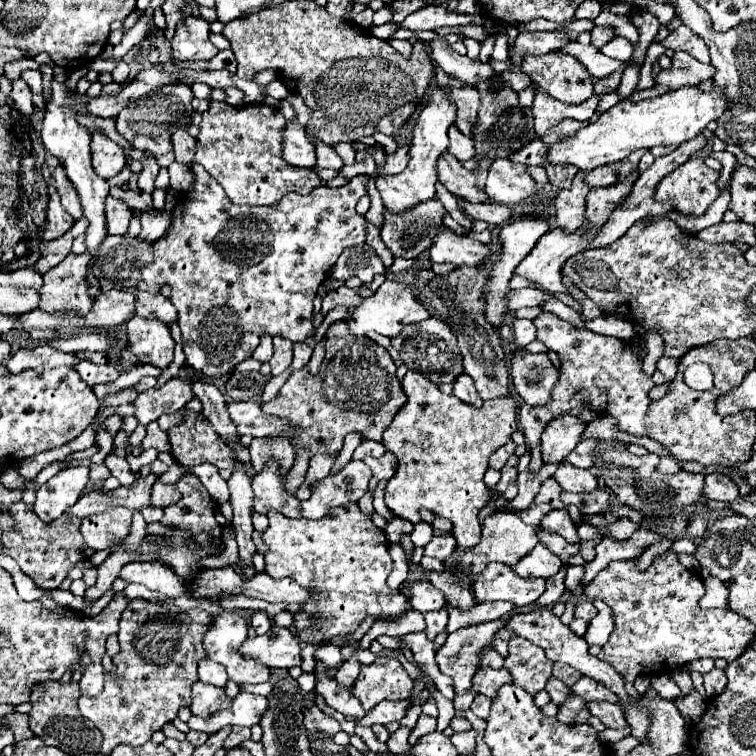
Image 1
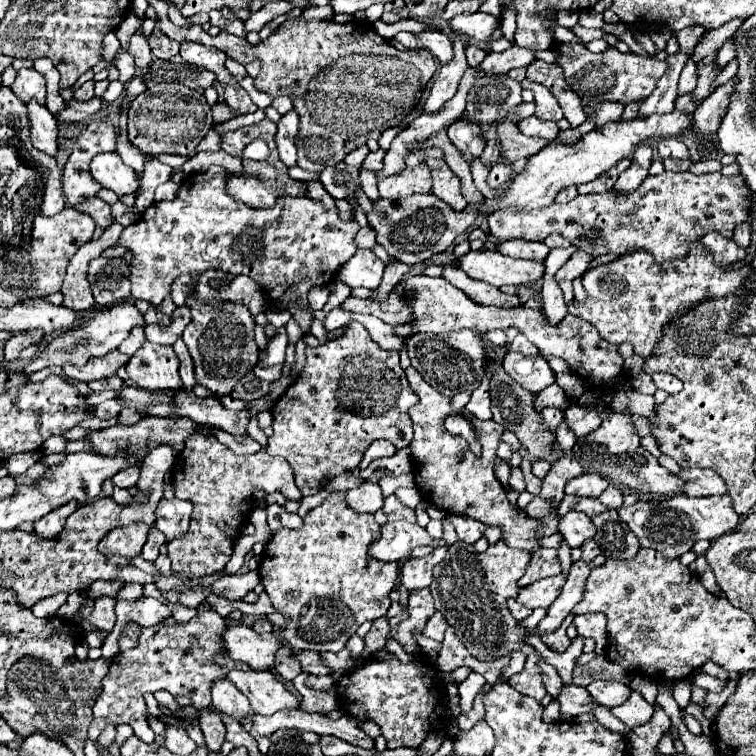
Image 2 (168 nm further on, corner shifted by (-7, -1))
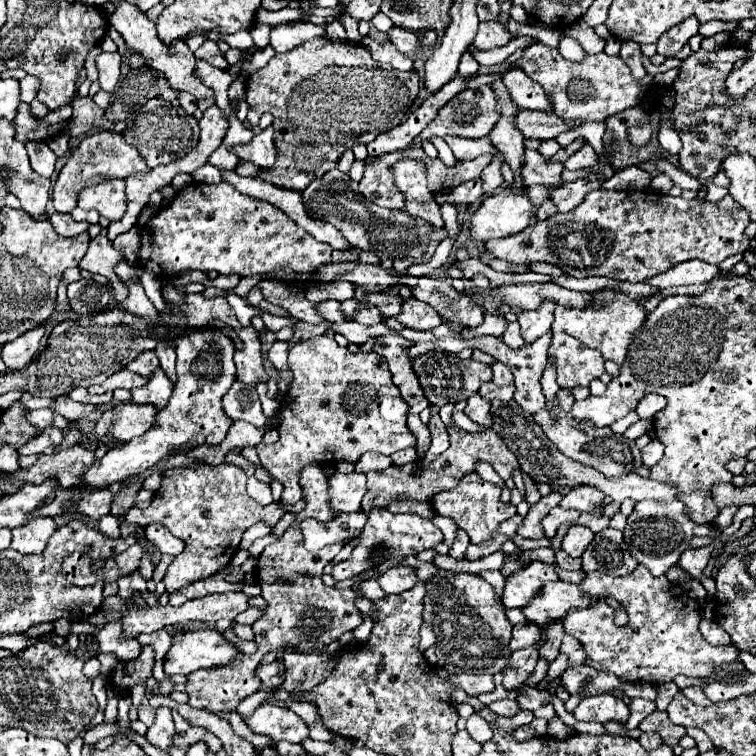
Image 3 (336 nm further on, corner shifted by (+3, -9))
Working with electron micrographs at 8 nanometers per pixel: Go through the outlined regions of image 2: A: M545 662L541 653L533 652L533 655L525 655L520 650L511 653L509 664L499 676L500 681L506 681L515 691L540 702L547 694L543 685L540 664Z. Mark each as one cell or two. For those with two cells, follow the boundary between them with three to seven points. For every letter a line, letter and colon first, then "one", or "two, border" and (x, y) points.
A: two, border (527, 656), (524, 668), (506, 681)

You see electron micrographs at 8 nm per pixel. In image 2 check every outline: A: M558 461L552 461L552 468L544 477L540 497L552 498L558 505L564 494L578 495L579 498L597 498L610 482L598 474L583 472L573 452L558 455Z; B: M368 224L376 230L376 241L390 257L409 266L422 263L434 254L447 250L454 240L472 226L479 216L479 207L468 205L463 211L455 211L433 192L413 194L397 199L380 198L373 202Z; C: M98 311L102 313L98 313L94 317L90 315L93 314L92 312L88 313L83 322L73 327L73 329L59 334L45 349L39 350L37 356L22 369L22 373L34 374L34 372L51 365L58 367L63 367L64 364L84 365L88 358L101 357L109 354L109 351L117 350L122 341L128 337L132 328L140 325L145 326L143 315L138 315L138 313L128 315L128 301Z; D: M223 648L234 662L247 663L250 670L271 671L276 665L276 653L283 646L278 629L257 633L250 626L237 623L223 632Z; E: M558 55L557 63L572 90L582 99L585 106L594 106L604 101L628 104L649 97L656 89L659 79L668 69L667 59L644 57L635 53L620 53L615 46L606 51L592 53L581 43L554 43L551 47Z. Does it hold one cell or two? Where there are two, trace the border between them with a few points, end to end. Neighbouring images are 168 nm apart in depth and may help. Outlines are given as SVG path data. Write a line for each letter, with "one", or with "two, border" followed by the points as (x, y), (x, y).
A: two, border (583, 473), (573, 476), (565, 484), (565, 493)
B: one
C: one
D: one
E: one

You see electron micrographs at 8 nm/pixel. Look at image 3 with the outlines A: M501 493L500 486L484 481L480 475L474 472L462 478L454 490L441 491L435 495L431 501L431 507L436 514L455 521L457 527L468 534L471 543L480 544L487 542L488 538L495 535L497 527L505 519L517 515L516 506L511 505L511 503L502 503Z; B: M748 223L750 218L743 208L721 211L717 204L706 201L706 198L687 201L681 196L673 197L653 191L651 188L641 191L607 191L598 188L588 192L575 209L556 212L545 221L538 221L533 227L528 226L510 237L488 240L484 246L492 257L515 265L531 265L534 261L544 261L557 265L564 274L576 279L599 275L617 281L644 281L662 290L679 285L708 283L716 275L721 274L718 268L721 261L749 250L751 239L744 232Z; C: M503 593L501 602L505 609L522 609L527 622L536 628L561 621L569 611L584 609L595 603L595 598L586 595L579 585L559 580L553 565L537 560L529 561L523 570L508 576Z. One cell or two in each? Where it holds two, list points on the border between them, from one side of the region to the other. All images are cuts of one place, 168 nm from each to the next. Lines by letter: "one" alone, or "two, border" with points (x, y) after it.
A: one
B: two, border (717, 266), (695, 258), (683, 260), (658, 274), (654, 274), (647, 281)
C: two, border (558, 580), (549, 581), (521, 608)

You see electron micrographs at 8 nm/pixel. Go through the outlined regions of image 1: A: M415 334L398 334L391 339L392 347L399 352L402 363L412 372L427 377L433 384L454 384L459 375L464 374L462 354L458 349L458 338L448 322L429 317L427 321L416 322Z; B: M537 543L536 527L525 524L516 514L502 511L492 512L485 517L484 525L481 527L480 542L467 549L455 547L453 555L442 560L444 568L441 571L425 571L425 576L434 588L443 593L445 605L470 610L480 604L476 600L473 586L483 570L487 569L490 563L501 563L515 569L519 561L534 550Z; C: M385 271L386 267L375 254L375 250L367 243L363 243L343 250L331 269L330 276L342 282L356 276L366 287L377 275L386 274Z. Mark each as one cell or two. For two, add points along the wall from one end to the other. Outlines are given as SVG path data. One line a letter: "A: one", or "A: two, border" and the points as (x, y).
A: one
B: one
C: one

